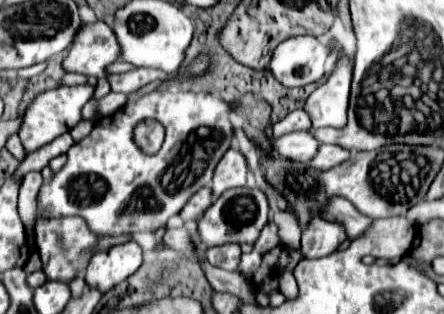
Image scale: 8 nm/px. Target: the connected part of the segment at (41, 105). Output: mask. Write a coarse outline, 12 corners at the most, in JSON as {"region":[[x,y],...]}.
{"region":[[92,84],[34,98],[18,132],[34,152],[82,120]]}

